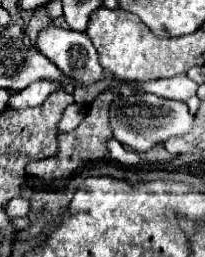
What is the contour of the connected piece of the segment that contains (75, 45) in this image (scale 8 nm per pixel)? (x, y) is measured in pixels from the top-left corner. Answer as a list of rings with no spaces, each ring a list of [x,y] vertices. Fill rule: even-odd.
[[[50,26],[38,36],[38,50],[56,64],[74,84],[90,86],[102,80],[102,66],[96,48],[84,32],[72,32]]]

